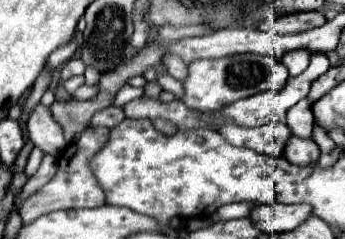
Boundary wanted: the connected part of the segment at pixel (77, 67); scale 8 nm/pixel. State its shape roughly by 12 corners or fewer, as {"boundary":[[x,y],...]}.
{"boundary":[[71,59],[61,67],[61,79],[83,75],[81,59]]}

